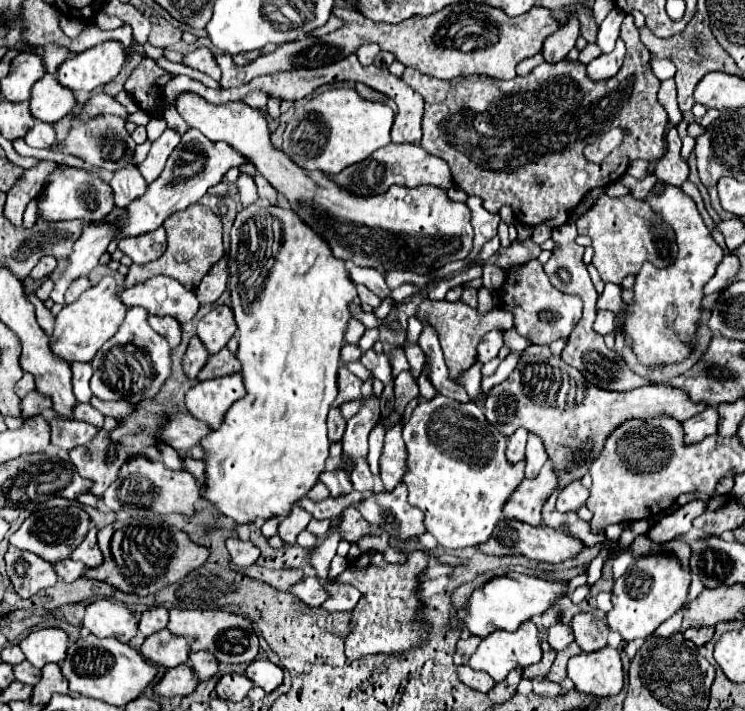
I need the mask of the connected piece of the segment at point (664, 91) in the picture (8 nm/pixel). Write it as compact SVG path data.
M673 79L661 81L661 89L658 91L657 98L659 103L667 109L669 121L671 121L673 125L677 125L677 123L683 119L683 115L681 115L681 111L679 111L679 107L677 107L677 90Z

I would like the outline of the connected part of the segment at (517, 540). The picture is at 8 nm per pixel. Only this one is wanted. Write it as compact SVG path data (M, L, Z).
M499 521L499 525L495 527L495 533L491 535L491 539L485 545L479 545L479 551L487 553L487 555L525 555L529 559L537 559L537 561L545 561L545 563L563 563L567 559L577 557L577 553L581 553L583 549L583 541L573 537L571 533L565 533L561 529L553 529L547 525L525 525L521 521Z

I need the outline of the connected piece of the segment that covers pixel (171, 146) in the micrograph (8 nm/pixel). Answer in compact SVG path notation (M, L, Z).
M167 128L161 137L153 141L146 159L137 165L137 169L141 171L141 175L145 177L147 183L151 183L151 181L155 181L155 177L159 177L159 173L163 171L167 159L179 145L180 140L180 135Z

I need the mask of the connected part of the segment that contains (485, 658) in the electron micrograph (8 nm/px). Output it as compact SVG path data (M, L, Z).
M525 621L513 633L495 631L489 637L485 637L479 643L477 651L471 655L469 667L475 669L475 671L485 671L487 675L493 677L495 683L501 683L511 669L515 669L515 667L529 667L529 665L537 663L539 659L541 659L541 637L539 637L539 631L537 631L537 627L531 621Z

